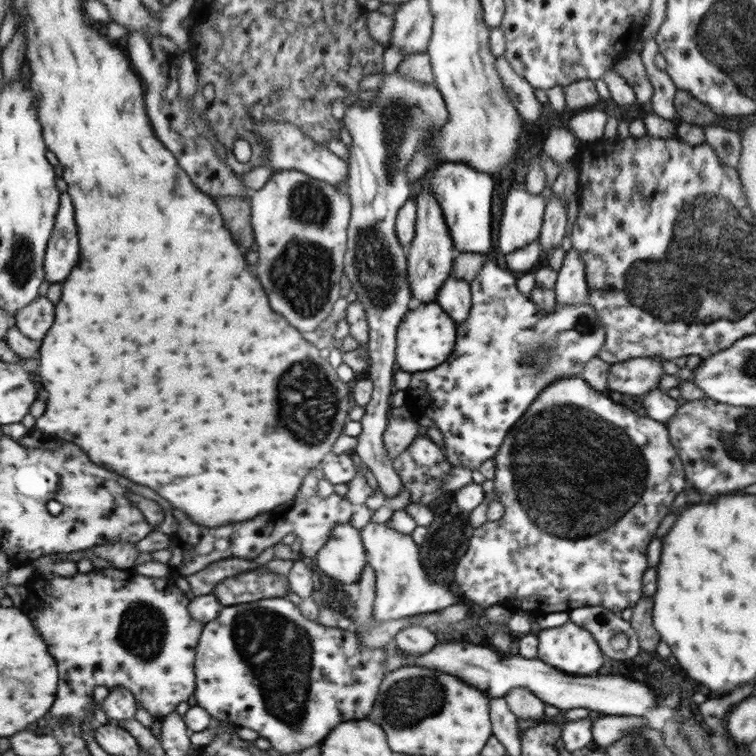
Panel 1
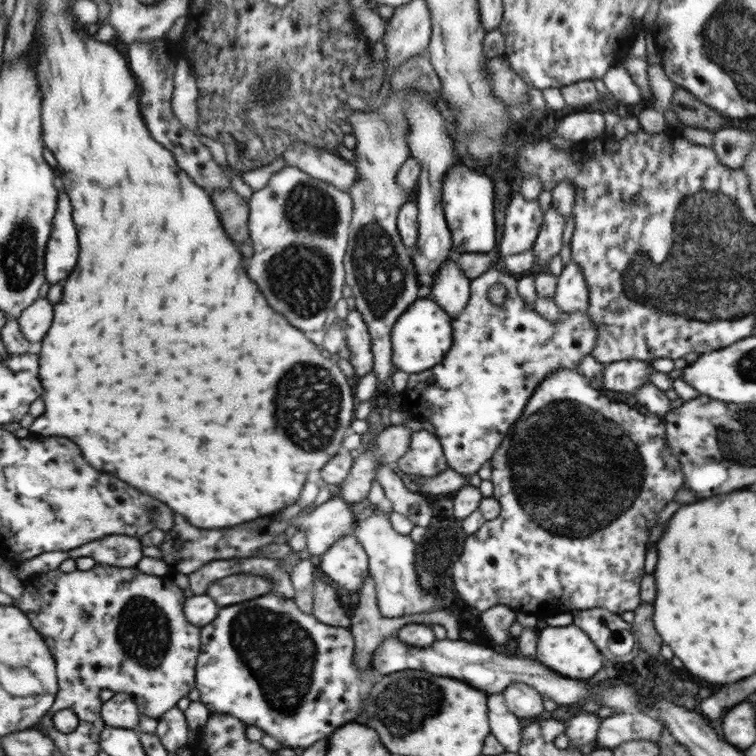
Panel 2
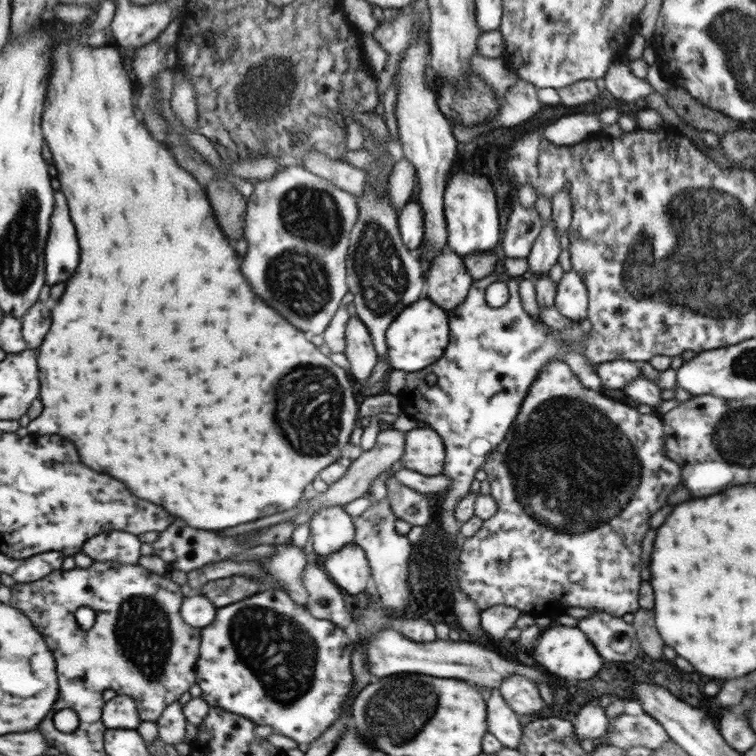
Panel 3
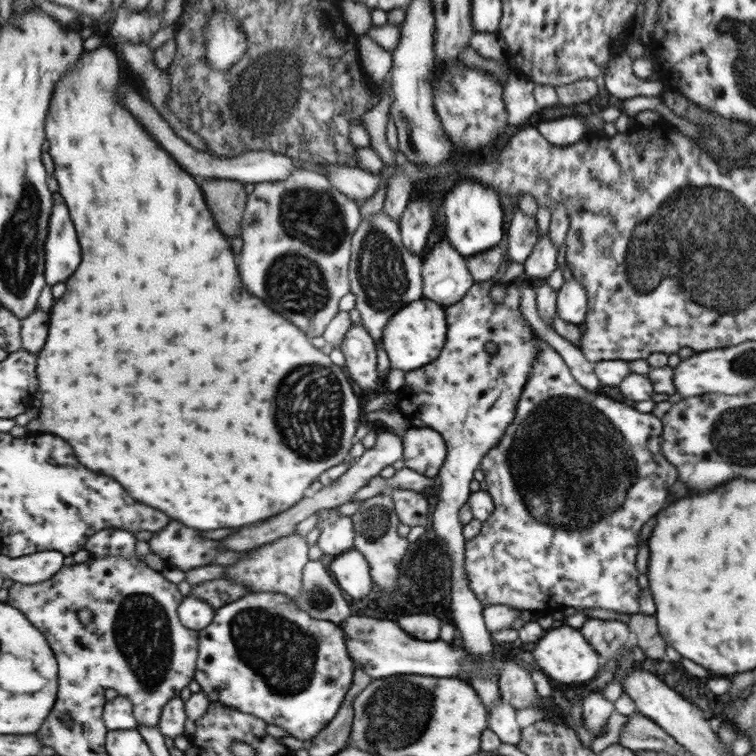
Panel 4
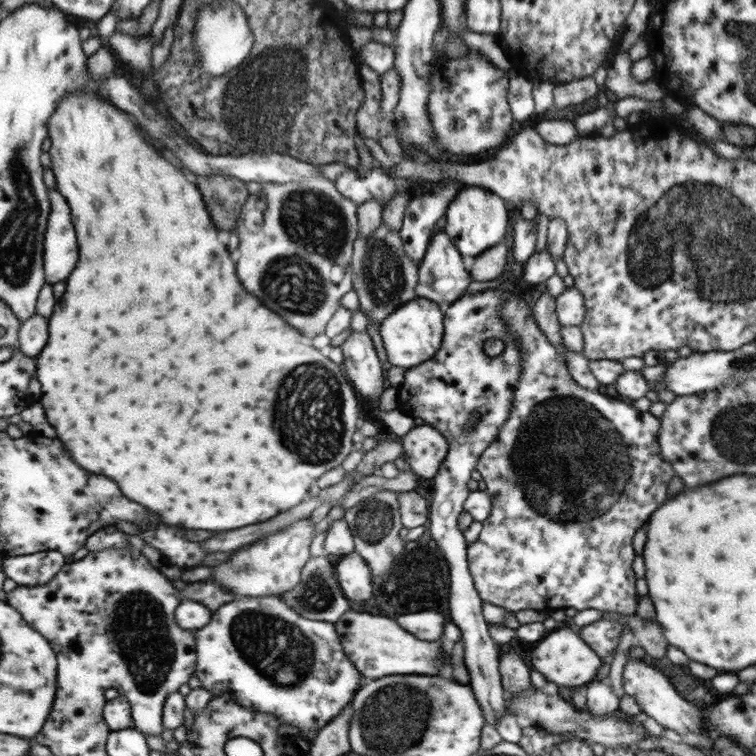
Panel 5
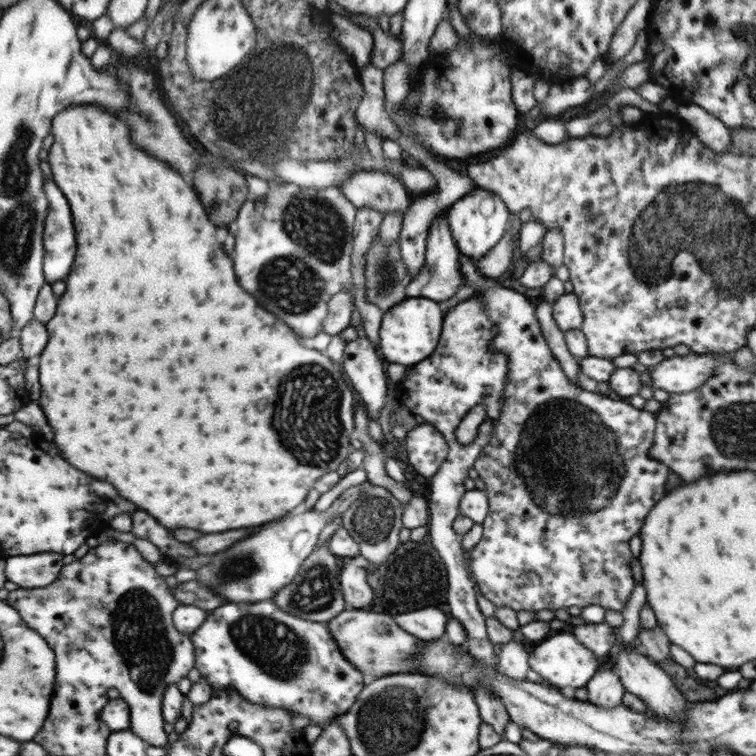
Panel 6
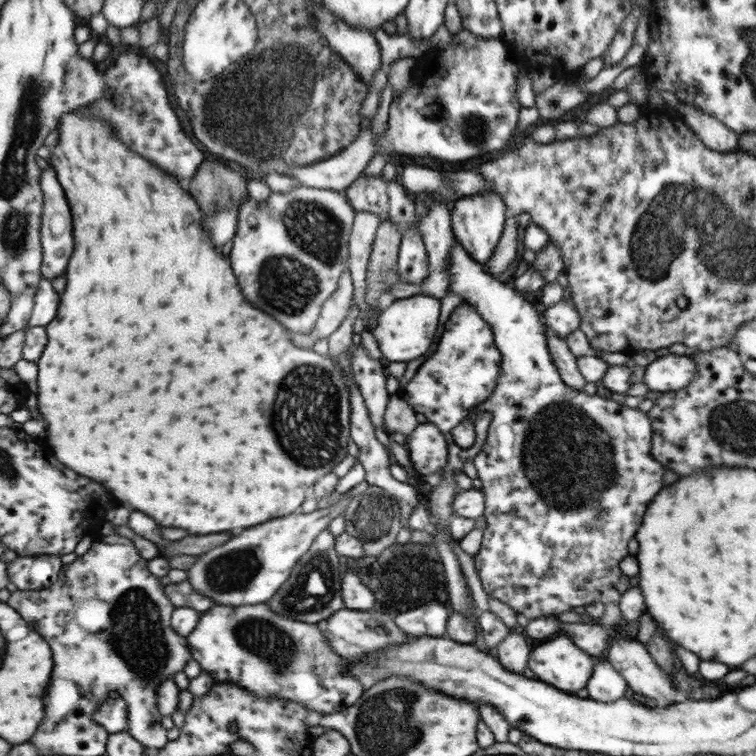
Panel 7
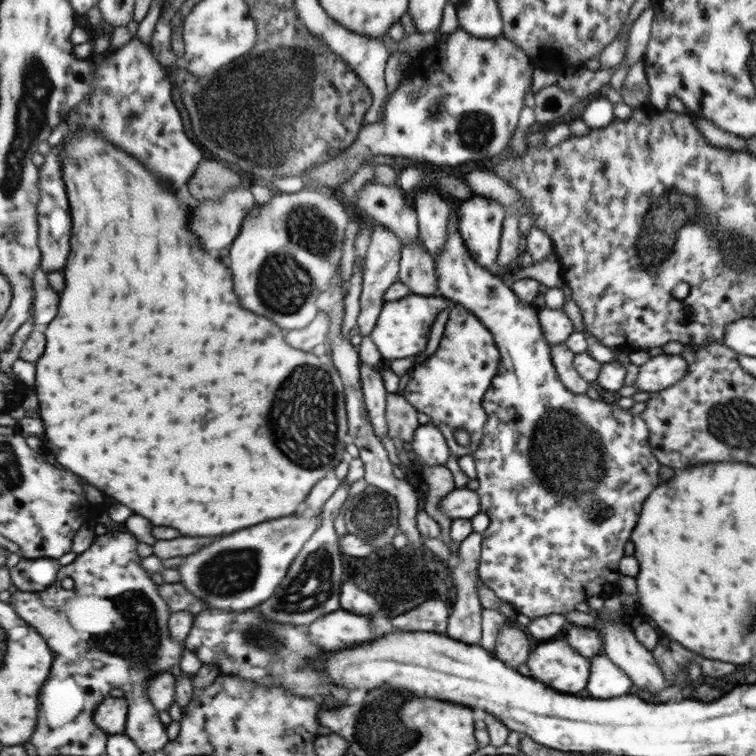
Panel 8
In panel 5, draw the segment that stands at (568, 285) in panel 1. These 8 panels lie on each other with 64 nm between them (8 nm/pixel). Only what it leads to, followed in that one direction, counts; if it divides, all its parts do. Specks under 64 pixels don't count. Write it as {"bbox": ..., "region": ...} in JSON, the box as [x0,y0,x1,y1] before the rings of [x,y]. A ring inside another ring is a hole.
{"bbox":[556,287,587,326],"region":[[[566,287],[556,298],[556,317],[561,326],[580,326],[586,320],[587,306],[578,287]]]}

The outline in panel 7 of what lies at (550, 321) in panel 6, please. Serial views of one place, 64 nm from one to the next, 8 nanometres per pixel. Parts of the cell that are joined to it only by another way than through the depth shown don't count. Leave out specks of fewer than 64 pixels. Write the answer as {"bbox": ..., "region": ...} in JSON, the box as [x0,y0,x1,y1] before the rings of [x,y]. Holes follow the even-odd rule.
{"bbox":[540,312,587,391],"region":[[[542,312],[540,316],[545,326],[545,335],[547,336],[550,356],[557,366],[559,375],[562,377],[564,384],[578,391],[583,391],[587,382],[580,374],[579,368],[577,367],[577,356],[574,356],[569,351],[564,337],[558,336],[553,330],[547,328],[547,324],[545,324],[545,320],[543,320],[544,312]]]}

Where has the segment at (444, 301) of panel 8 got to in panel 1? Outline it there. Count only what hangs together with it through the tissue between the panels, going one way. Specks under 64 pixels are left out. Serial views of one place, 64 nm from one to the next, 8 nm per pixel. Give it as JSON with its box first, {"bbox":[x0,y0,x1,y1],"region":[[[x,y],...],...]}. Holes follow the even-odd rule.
{"bbox":[396,302,457,373],"region":[[[438,302],[420,303],[410,309],[398,328],[396,367],[409,373],[422,373],[436,369],[450,358],[457,342],[455,319],[440,308]]]}

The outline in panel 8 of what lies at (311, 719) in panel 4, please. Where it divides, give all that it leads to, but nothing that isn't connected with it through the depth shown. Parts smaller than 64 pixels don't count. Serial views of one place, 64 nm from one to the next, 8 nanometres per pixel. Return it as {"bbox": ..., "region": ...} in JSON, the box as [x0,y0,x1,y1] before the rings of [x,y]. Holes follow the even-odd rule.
{"bbox":[184,608,354,709],"region":[[[206,608],[204,614],[195,616],[196,630],[193,626],[192,632],[186,637],[184,646],[196,658],[206,664],[218,665],[222,675],[240,675],[244,680],[264,686],[284,686],[299,697],[320,702],[324,709],[330,709],[328,701],[331,699],[338,702],[338,707],[347,705],[348,696],[354,688],[339,686],[325,672],[306,666],[306,658],[320,652],[322,648],[308,640],[304,628],[266,622],[254,608],[246,612],[222,612],[217,608],[214,610],[216,614]]]}

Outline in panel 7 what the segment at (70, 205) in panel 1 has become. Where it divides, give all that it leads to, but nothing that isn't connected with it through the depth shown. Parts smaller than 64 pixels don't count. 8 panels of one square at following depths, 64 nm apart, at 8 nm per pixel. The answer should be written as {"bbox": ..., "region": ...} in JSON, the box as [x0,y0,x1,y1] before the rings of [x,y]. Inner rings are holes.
{"bbox":[43,165,76,280],"region":[[[50,165],[48,170],[43,170],[43,191],[46,194],[46,206],[43,216],[43,247],[45,250],[45,263],[43,274],[50,280],[64,276],[68,272],[72,254],[76,250],[74,242],[74,216],[72,216],[72,206],[66,196],[66,189],[60,180],[54,165]]]}

